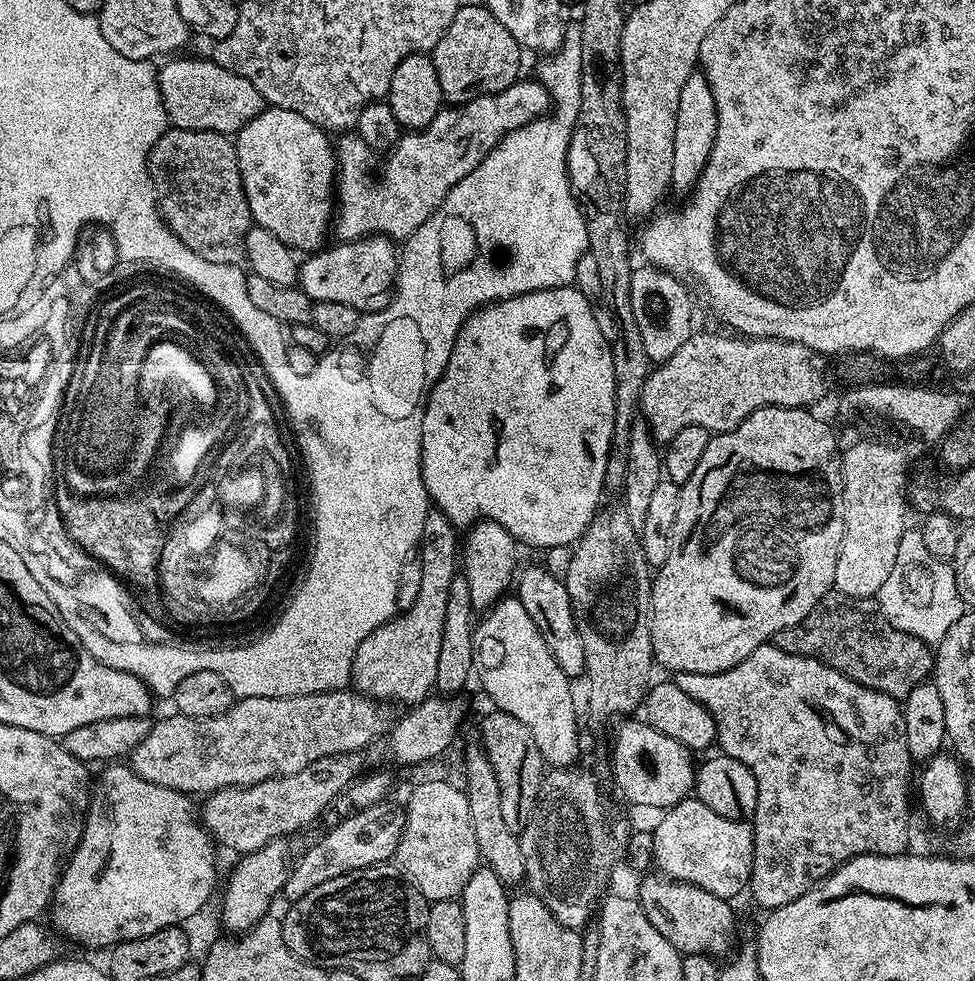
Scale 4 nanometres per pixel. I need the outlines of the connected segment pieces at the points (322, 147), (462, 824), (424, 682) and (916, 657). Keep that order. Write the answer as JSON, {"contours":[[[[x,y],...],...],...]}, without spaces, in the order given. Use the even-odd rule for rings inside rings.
{"contours":[[[[271,106],[265,107],[264,111],[257,114],[250,122],[246,122],[243,130],[235,133],[234,136],[236,153],[238,154],[238,170],[242,174],[242,186],[248,199],[253,221],[259,227],[270,230],[270,234],[278,234],[278,238],[282,238],[282,242],[286,242],[289,248],[300,254],[311,254],[323,249],[326,244],[324,239],[327,238],[328,232],[330,236],[330,229],[334,224],[334,197],[336,194],[336,181],[338,179],[338,165],[333,141],[331,139],[328,141],[328,139],[330,139],[330,136],[325,129],[318,127],[318,125],[306,118],[302,118],[302,114],[294,114],[294,110],[282,110],[281,108]]],[[[427,781],[425,784],[417,783],[412,789],[412,797],[408,800],[408,808],[403,809],[404,814],[404,829],[400,835],[400,841],[396,847],[396,854],[394,857],[395,863],[398,865],[401,872],[406,874],[406,879],[409,884],[413,884],[418,891],[420,891],[425,900],[431,902],[433,900],[454,900],[461,895],[466,882],[475,874],[476,869],[481,867],[482,861],[480,859],[480,851],[478,850],[478,838],[474,838],[474,826],[470,823],[470,806],[466,802],[463,791],[455,789],[450,786],[446,781]]],[[[429,510],[426,514],[426,522],[422,522],[422,538],[418,545],[418,559],[422,566],[422,586],[418,594],[418,602],[414,602],[414,606],[403,609],[399,614],[393,616],[391,620],[387,620],[385,624],[378,626],[378,630],[371,632],[362,642],[362,646],[358,646],[356,656],[352,660],[352,680],[354,681],[355,691],[359,693],[359,695],[366,696],[369,700],[377,702],[392,702],[388,700],[397,700],[398,703],[404,704],[403,706],[411,706],[420,703],[421,700],[427,700],[430,693],[435,689],[436,675],[438,674],[438,656],[442,643],[443,623],[446,617],[447,591],[450,588],[451,578],[456,571],[458,571],[458,540],[456,544],[456,536],[458,536],[458,529],[450,522],[450,518],[446,518],[446,514],[437,510]]],[[[835,590],[827,592],[818,602],[818,606],[814,606],[814,610],[810,610],[810,614],[802,618],[802,622],[798,622],[793,628],[783,628],[774,637],[774,643],[776,647],[786,650],[786,654],[798,654],[821,660],[834,670],[846,674],[846,678],[867,688],[877,688],[880,692],[901,702],[907,698],[910,690],[914,690],[914,686],[925,683],[934,672],[933,649],[923,644],[918,638],[893,626],[884,617],[875,599],[859,600]]]]}

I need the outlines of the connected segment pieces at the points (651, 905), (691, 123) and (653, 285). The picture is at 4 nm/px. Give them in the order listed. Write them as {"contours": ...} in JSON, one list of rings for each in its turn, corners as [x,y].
{"contours":[[[[663,874],[652,875],[643,877],[645,880],[640,884],[638,899],[642,910],[646,910],[646,918],[654,922],[654,930],[658,930],[658,934],[662,934],[662,938],[666,938],[666,942],[670,942],[670,946],[682,954],[727,957],[737,943],[736,916],[731,908],[733,905],[721,896],[710,894],[693,884],[669,880]]],[[[697,70],[686,78],[682,94],[678,97],[678,118],[674,122],[674,170],[671,191],[691,193],[695,188],[710,150],[714,150],[714,138],[718,134],[718,106],[714,106],[714,90],[706,82],[703,72]]],[[[655,266],[643,267],[632,269],[630,306],[633,307],[634,322],[637,323],[649,361],[663,362],[678,354],[678,350],[682,350],[682,342],[692,336],[692,300],[684,289],[685,281],[681,277]]]]}

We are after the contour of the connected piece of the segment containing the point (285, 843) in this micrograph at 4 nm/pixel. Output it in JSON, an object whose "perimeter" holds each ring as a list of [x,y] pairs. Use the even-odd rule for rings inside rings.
{"perimeter":[[[288,838],[271,840],[266,846],[262,846],[253,852],[243,853],[236,864],[236,869],[232,872],[232,877],[228,880],[228,885],[224,888],[224,901],[220,904],[220,920],[224,923],[225,933],[243,934],[252,929],[258,921],[269,915],[272,899],[279,897],[284,890],[284,883],[289,871],[294,863],[294,852],[292,856],[293,841]]]}

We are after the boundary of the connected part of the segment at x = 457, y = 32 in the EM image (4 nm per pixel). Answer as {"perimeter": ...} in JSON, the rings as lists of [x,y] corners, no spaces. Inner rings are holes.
{"perimeter":[[[465,3],[460,6],[458,13],[454,16],[454,21],[447,28],[446,34],[442,34],[442,38],[438,38],[438,46],[434,46],[430,53],[434,62],[434,70],[438,70],[438,86],[442,86],[442,94],[449,105],[466,104],[469,100],[479,96],[489,96],[495,92],[501,92],[515,84],[522,76],[520,43],[514,38],[514,34],[510,34],[490,14],[487,7],[483,4],[476,4]]]}

